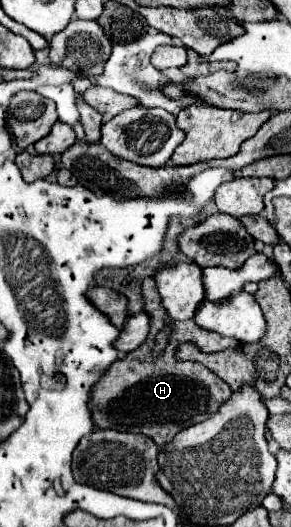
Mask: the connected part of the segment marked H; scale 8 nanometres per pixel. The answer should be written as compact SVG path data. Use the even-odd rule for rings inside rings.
M153 279L143 281L143 295L145 295L145 313L149 313L151 317L147 341L139 349L127 353L127 357L115 361L111 369L107 369L99 385L95 385L93 389L91 411L93 411L93 421L95 425L99 425L99 429L119 429L119 431L143 433L151 437L159 447L163 447L181 429L187 429L195 423L209 419L233 395L231 387L207 367L195 361L177 361L175 349L181 343L191 341L199 345L203 351L223 351L223 349L239 347L239 341L235 341L233 337L219 337L215 333L207 333L199 329L193 323L193 319L175 321L167 329L167 323L165 323L167 313L165 313L161 295L157 293L157 285ZM163 329L169 331L169 343L161 355L153 355L155 337Z

